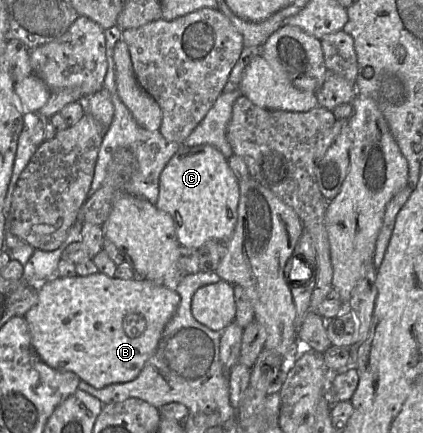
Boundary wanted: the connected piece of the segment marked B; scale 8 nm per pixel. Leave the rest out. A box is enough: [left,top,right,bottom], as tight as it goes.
[24,272,180,389]

